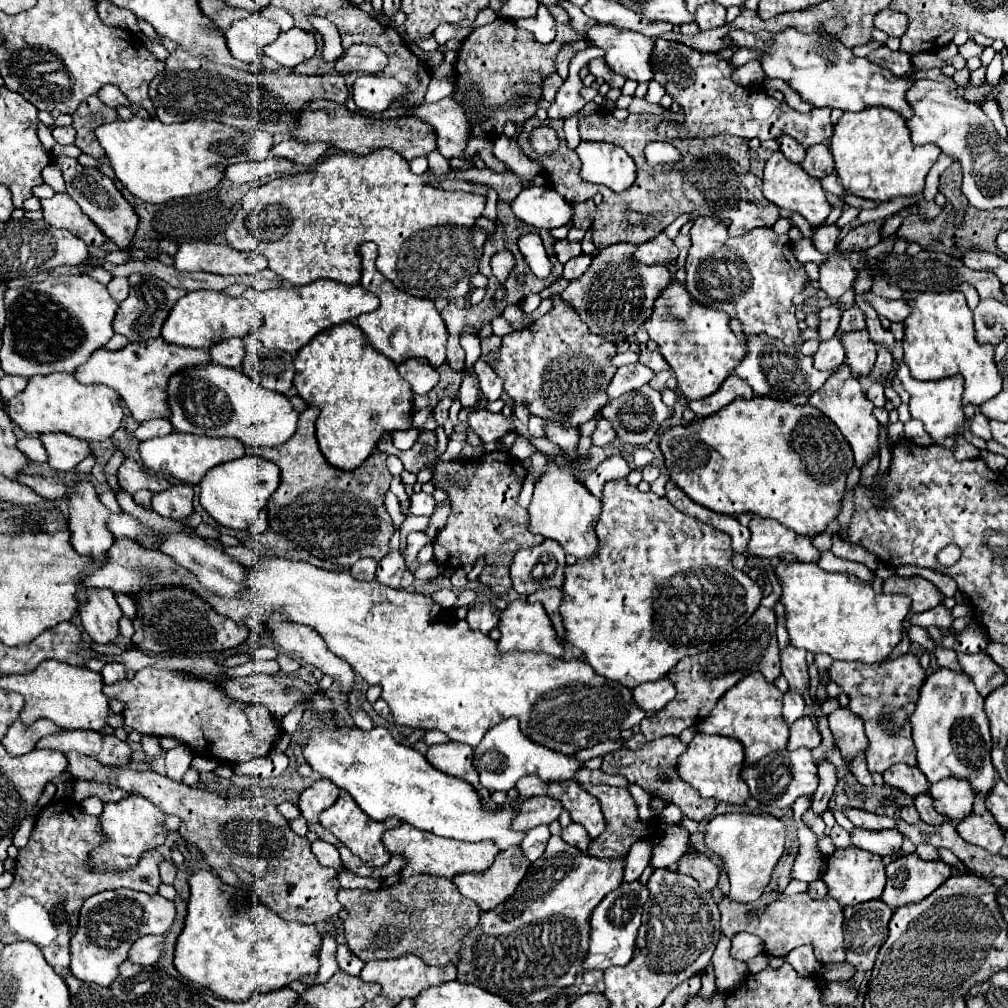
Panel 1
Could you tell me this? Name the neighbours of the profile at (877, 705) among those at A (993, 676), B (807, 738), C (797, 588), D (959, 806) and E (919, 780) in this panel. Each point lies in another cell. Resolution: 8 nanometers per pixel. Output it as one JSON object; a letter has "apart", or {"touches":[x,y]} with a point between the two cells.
{"A":"apart","B":"apart","C":{"touches":[859,661]},"D":"apart","E":{"touches":[897,764]}}

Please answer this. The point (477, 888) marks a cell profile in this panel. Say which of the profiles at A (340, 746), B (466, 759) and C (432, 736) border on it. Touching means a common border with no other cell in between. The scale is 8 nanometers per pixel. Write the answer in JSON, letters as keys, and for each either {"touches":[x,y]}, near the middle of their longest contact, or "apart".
{"A":{"touches":[508,847]},"B":"apart","C":"apart"}

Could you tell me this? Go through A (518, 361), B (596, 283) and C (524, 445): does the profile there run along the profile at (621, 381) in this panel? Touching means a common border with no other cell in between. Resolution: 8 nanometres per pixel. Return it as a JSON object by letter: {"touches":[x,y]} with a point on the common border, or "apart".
{"A":{"touches":[609,384]},"B":"apart","C":"apart"}

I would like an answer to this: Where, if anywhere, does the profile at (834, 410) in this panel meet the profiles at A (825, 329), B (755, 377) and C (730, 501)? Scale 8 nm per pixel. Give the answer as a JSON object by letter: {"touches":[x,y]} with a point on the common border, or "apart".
{"A":"apart","B":{"touches":[821,386]},"C":{"touches":[837,429]}}

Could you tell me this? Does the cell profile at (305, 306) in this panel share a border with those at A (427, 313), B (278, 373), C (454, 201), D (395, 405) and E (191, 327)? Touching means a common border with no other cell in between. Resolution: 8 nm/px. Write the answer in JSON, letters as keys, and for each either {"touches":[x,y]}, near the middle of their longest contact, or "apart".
{"A":{"touches":[375,295]},"B":{"touches":[274,348]},"C":{"touches":[322,278]},"D":{"touches":[320,332]},"E":{"touches":[259,313]}}

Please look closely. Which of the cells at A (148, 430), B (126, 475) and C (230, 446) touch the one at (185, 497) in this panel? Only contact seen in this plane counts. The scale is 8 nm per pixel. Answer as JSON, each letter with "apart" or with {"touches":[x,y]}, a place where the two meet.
{"A":"apart","B":{"touches":[164,490]},"C":{"touches":[182,482]}}

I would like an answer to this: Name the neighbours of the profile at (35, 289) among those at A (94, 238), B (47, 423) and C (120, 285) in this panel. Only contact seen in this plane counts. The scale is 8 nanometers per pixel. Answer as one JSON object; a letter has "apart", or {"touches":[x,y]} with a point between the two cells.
{"A":"apart","B":{"touches":[51,372]},"C":{"touches":[111,296]}}

